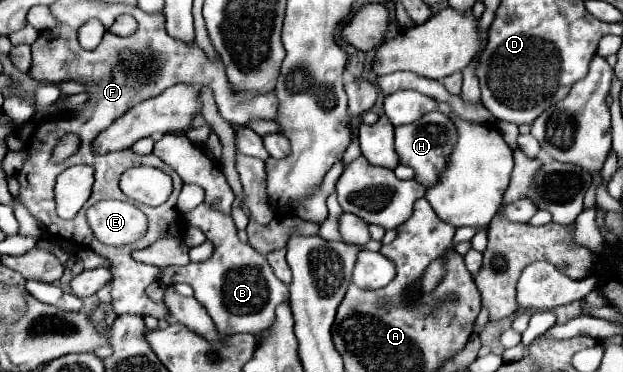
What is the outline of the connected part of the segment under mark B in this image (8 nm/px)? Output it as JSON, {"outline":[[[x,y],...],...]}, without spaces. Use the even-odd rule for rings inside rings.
{"outline":[[[205,203],[195,207],[185,215],[189,225],[199,227],[207,239],[213,243],[213,255],[201,263],[189,263],[185,267],[169,266],[161,269],[160,282],[165,285],[177,281],[189,283],[195,289],[195,299],[207,309],[211,315],[215,329],[221,335],[235,333],[251,333],[259,335],[275,321],[275,307],[289,299],[289,289],[283,285],[275,273],[271,271],[267,259],[255,251],[249,243],[239,241],[235,223],[231,215],[223,215],[219,211],[211,211]],[[173,268],[179,272],[173,273]]]}

